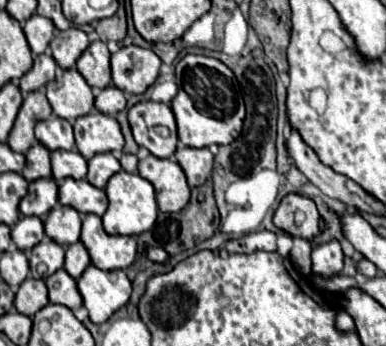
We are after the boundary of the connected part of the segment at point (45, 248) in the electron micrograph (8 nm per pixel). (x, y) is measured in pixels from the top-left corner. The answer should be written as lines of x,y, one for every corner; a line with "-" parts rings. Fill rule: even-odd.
45,237
41,243
37,243
31,249
31,257
29,257
29,265
31,265
35,279
41,279
41,275
35,271
39,263
45,263
47,275
53,275
57,269
63,267
63,261
65,261
65,249
61,245
57,245
55,241
49,241
49,237

